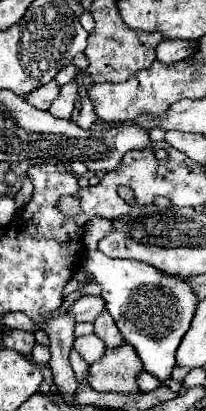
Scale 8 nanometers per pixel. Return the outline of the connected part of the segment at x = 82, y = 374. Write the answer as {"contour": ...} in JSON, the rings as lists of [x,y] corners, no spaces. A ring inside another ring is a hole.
{"contour":[[[72,349],[72,351],[70,351],[70,365],[72,365],[72,369],[74,369],[76,379],[80,381],[80,385],[86,385],[86,383],[88,383],[88,381],[86,381],[86,375],[88,375],[90,363],[88,363],[88,361],[84,361],[76,349]]]}

